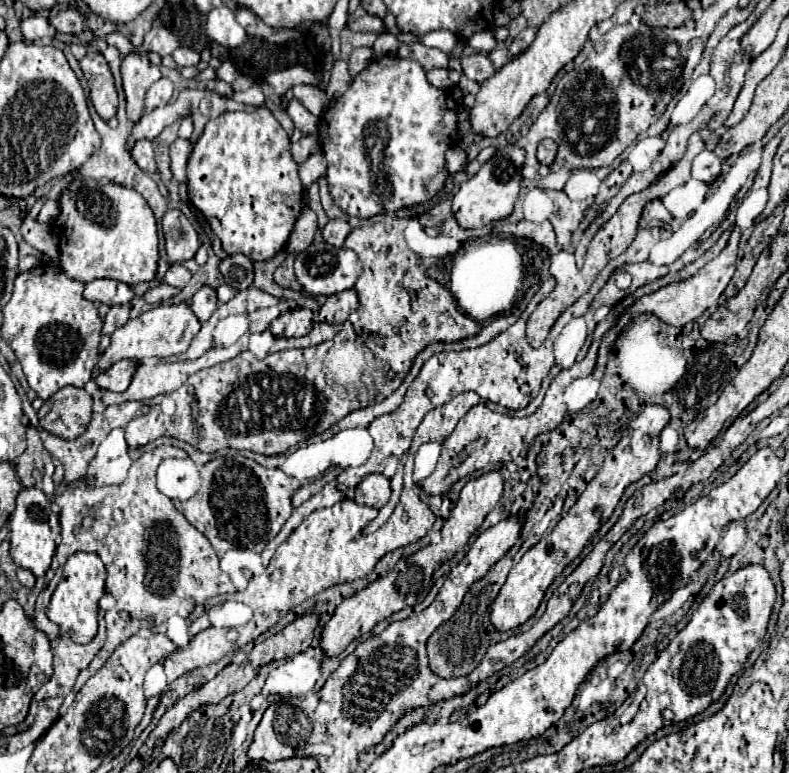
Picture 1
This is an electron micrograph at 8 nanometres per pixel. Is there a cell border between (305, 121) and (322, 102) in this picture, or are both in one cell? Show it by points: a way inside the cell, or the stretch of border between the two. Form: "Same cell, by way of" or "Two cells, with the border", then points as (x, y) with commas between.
Two cells, with the border (285, 109), (287, 104), (295, 99), (307, 108), (311, 114), (320, 117)

